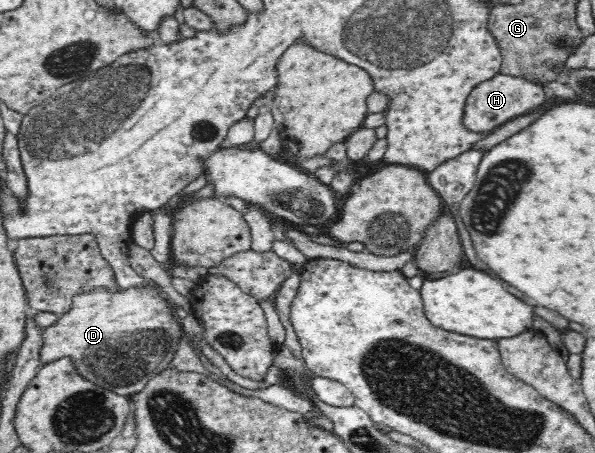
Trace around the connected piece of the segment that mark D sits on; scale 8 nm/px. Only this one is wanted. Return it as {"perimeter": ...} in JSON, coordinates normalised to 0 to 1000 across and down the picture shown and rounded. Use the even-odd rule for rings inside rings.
{"perimeter":[[[255,627],[249,636],[203,638],[195,649],[161,636],[126,651],[114,689],[99,695],[91,715],[71,724],[66,797],[74,806],[114,788],[126,819],[163,854],[213,879],[222,868],[235,865],[250,839],[287,804],[296,781],[299,742],[311,737],[294,698],[292,675],[284,662],[266,656],[264,636]]]}

